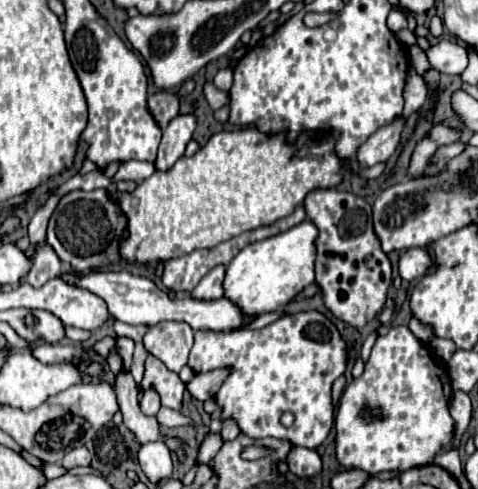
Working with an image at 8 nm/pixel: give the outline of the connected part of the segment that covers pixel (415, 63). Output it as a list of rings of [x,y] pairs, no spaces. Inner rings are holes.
[[[412,45],[412,47],[410,47],[410,63],[412,63],[412,67],[416,69],[416,73],[418,73],[420,77],[424,77],[424,73],[432,69],[432,65],[428,63],[426,53],[424,53],[418,45]]]

